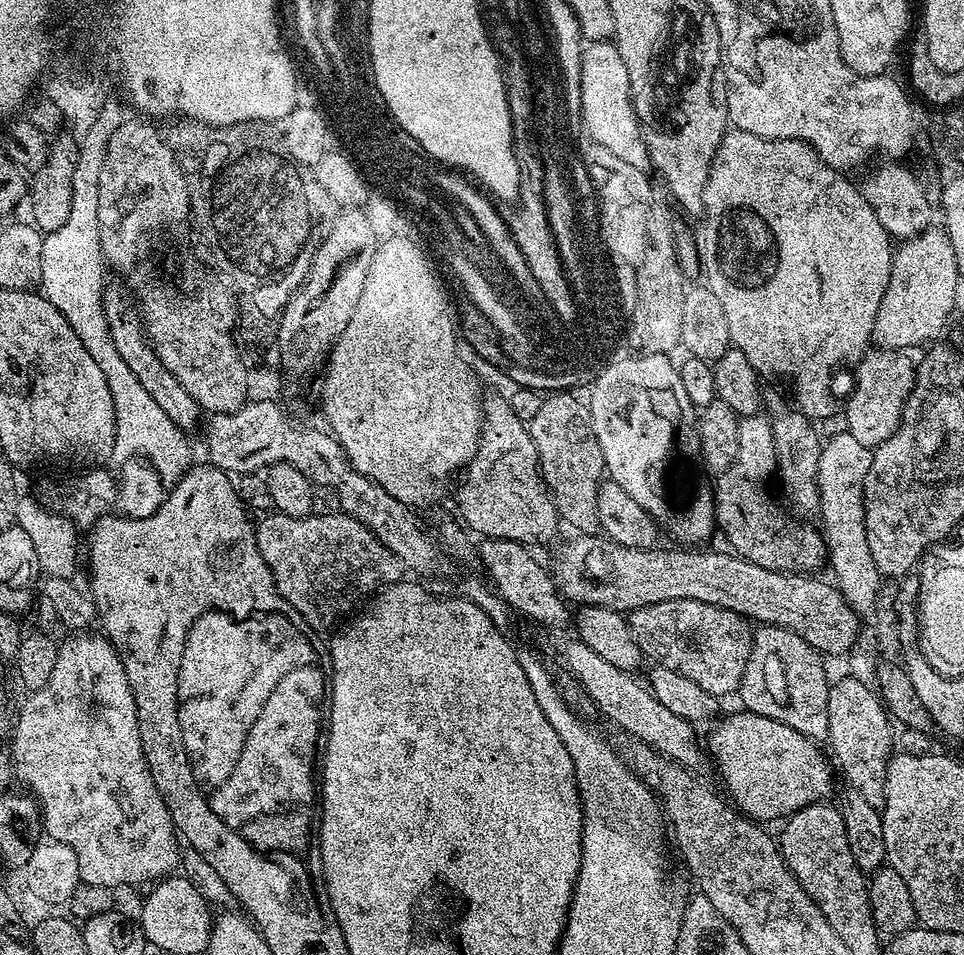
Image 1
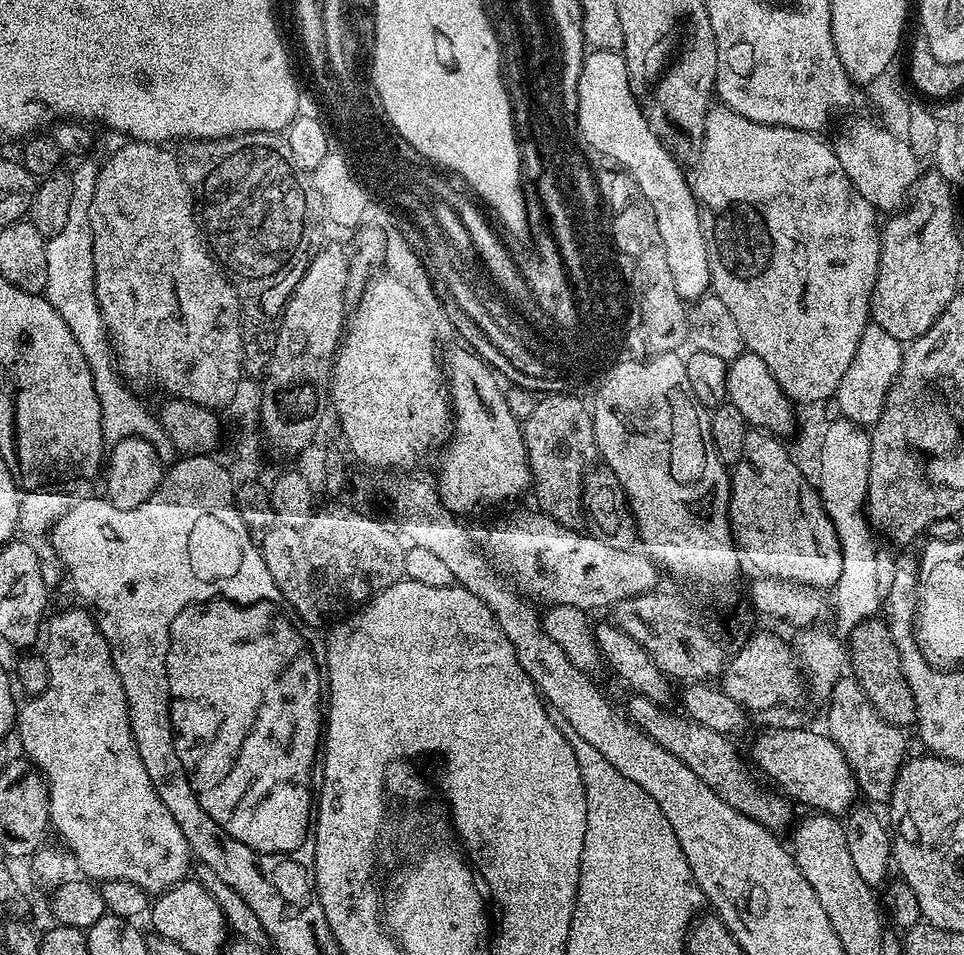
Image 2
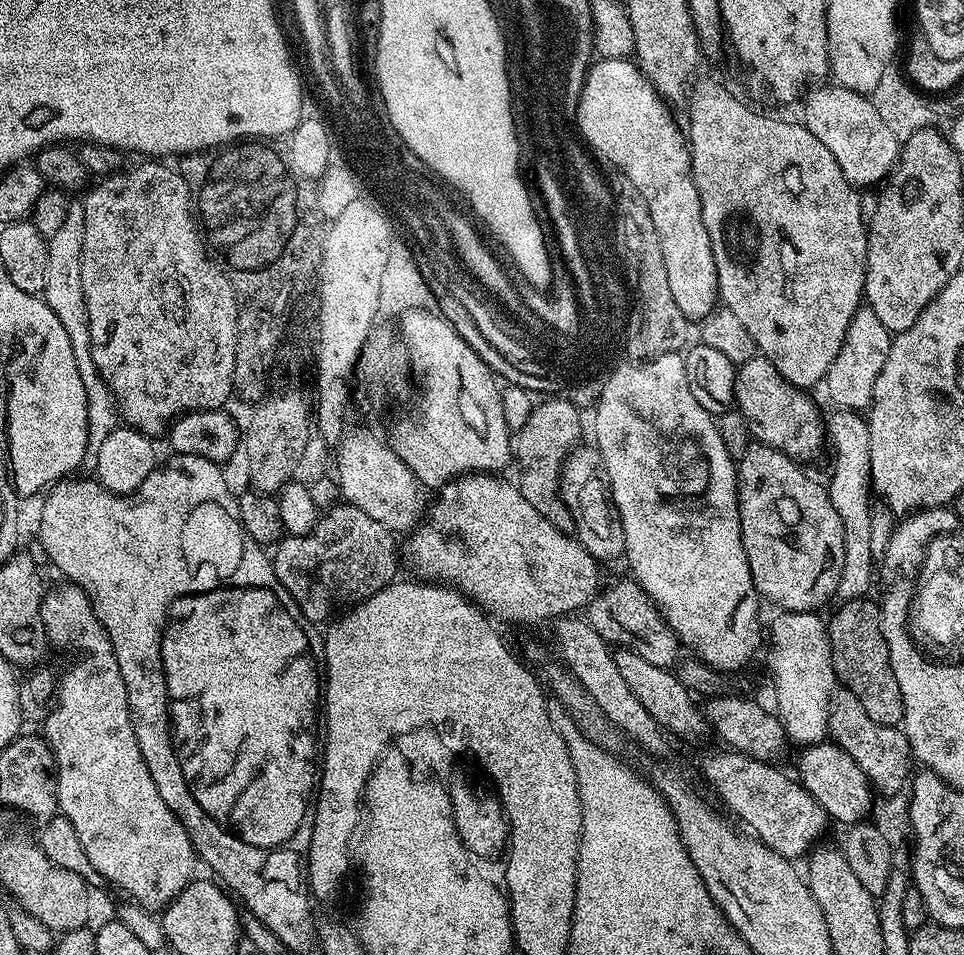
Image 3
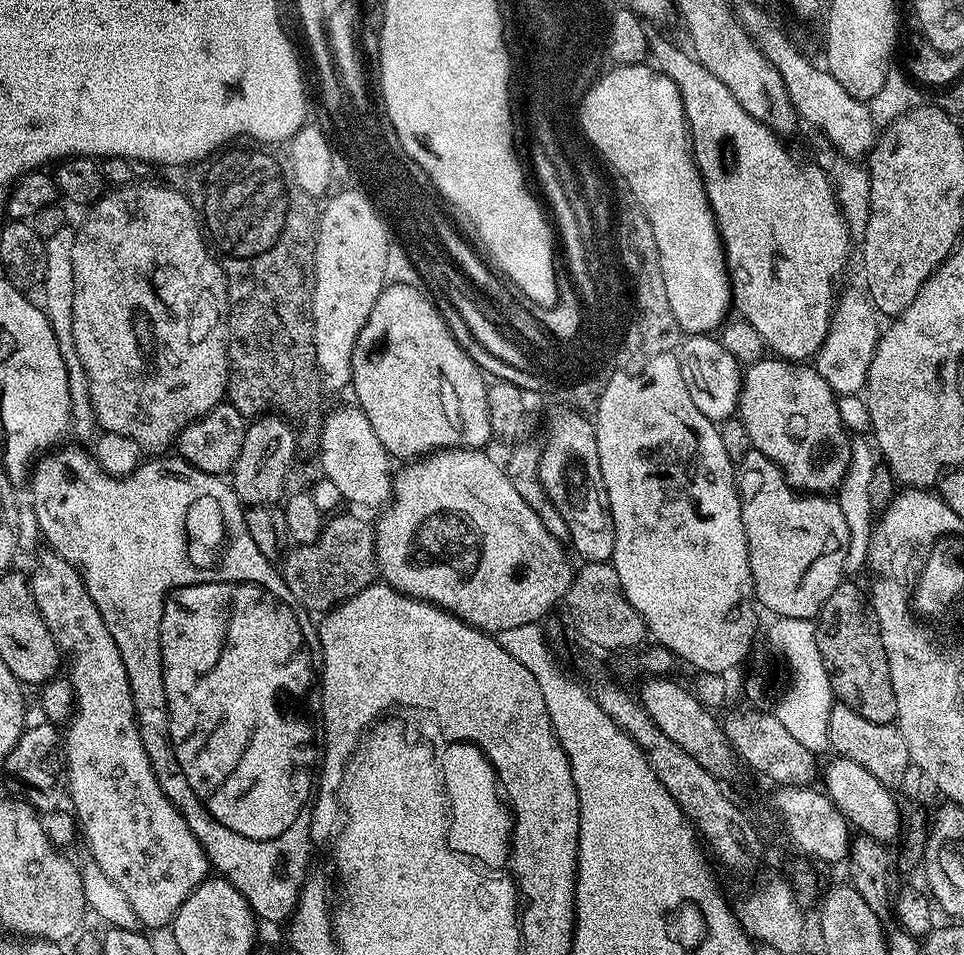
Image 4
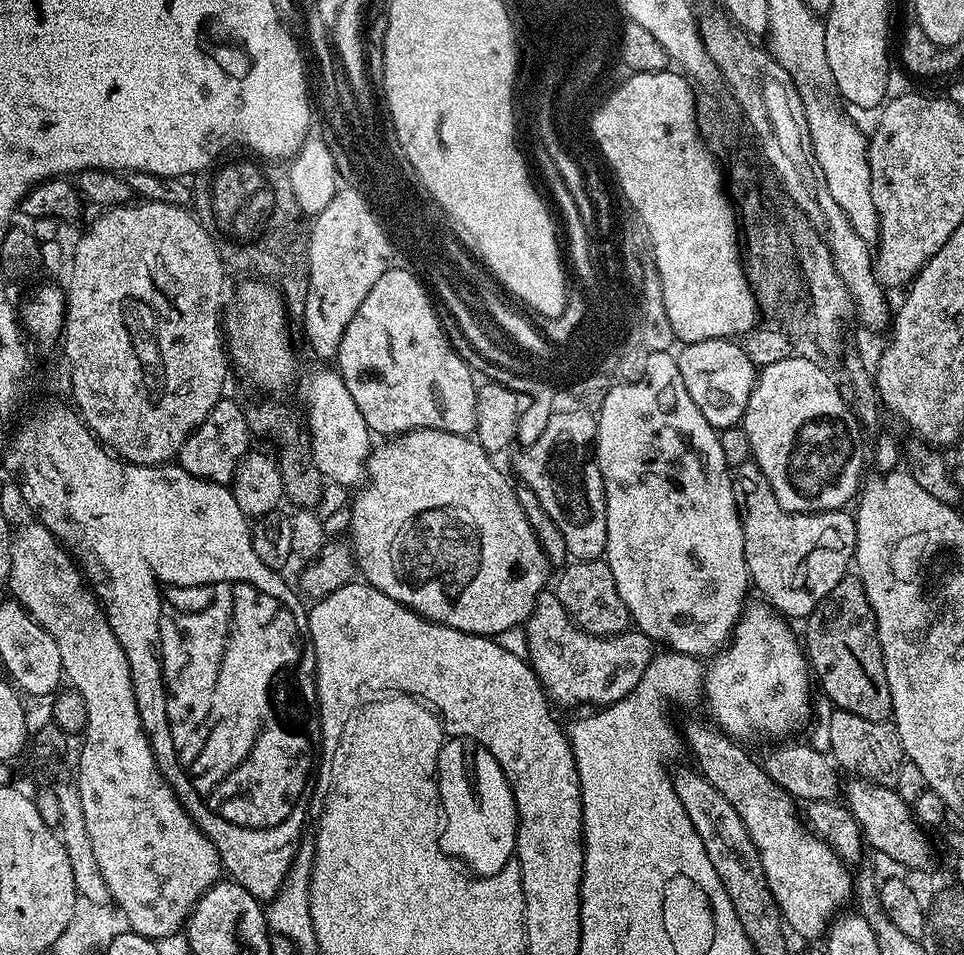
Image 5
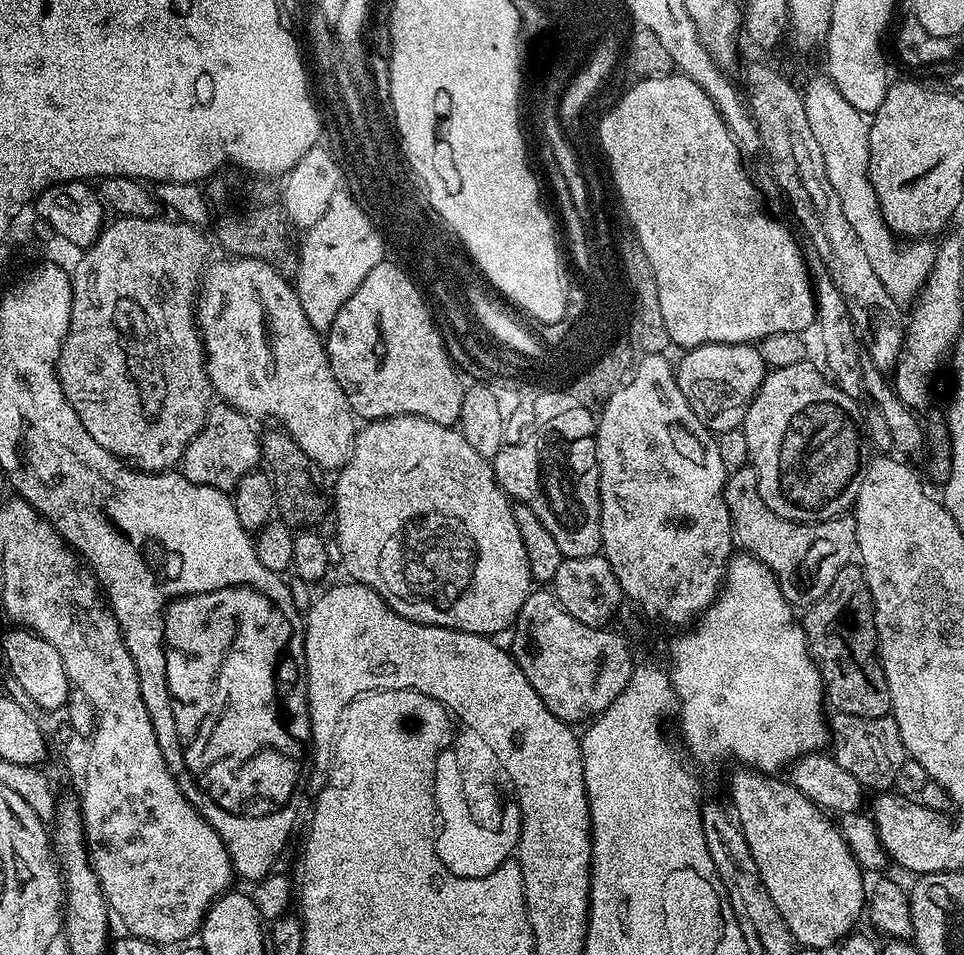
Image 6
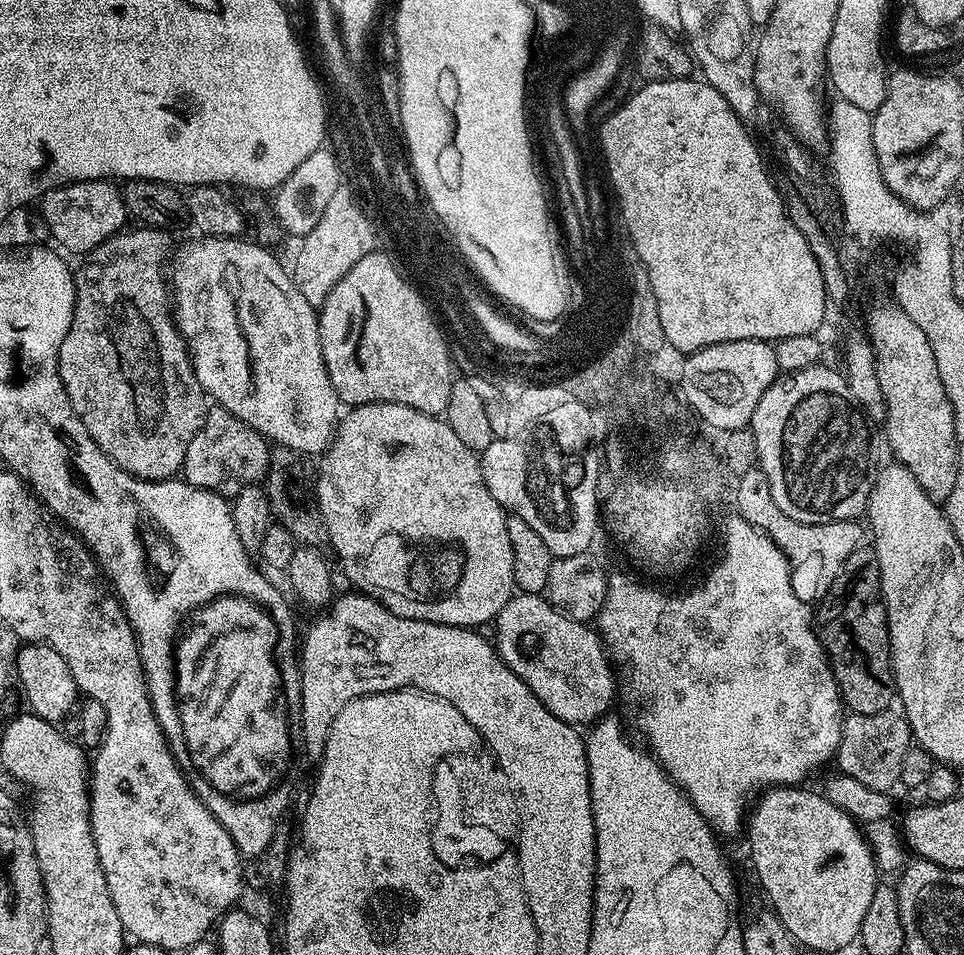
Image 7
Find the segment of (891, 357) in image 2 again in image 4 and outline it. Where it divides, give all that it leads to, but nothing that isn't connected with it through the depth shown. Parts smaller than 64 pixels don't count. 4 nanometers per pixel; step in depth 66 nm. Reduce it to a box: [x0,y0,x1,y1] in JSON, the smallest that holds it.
[814,287,882,397]

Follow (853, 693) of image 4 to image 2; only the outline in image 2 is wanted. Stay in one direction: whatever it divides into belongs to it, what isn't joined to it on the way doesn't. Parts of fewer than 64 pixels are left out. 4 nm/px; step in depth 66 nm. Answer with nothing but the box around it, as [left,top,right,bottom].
[846,618,914,726]

